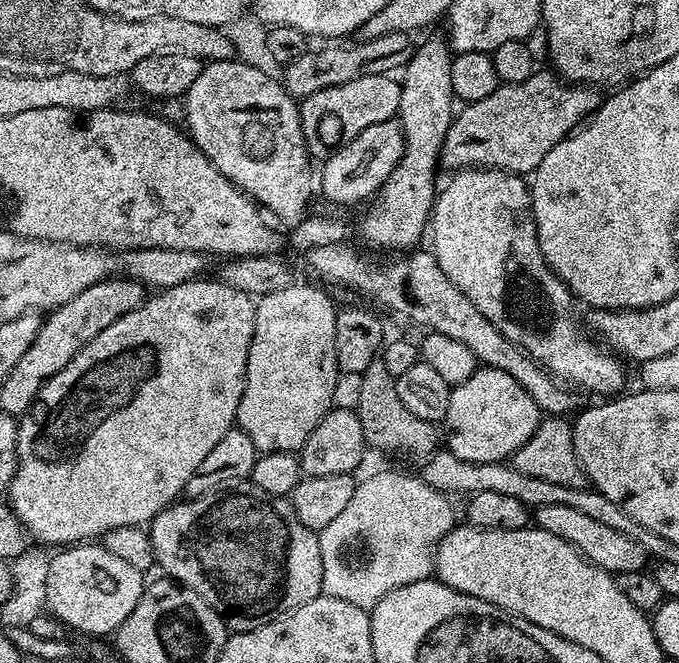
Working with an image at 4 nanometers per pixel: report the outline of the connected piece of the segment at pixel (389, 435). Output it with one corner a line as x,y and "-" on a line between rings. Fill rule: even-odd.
379,359
366,366
360,377
362,386
355,411
362,422
364,442
369,449
377,448
380,452
397,452
400,456
420,456
419,458
427,458
437,451
437,425
433,421
418,418
418,414
410,414
410,410
402,406
402,398
398,398
394,387
394,378

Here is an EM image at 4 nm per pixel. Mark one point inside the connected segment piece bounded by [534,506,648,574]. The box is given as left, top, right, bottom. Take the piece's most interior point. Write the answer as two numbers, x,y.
613,551

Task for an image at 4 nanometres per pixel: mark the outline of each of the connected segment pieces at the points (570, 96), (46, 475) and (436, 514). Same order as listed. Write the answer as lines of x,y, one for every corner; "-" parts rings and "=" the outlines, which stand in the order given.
537,70
526,82
501,84
494,94
465,103
461,107
464,109
453,115
439,163
451,170
498,168
517,174
535,172
542,158
577,131
602,103
601,97
596,97
595,87
565,82
548,72
=
219,278
204,279
187,280
173,288
157,291
155,294
149,295
140,307
130,310
130,314
122,314
122,318
118,318
118,322
110,322
110,326
106,326
106,330
102,330
102,334
90,338
90,342
86,342
86,346
82,346
82,350
78,350
78,354
74,354
74,358
70,358
70,362
66,362
66,366
62,366
62,370
58,370
58,374
54,374
54,378
50,378
42,386
42,390
38,390
35,402
28,407
27,412
23,416
19,417
16,426
16,473
12,479
11,486
8,487
6,500
13,514
23,524
24,531
28,533
33,541
41,540
44,544
60,544
56,546
75,546
81,542
91,541
93,538
102,538
110,530
118,530
118,526
147,525
162,509
167,508
169,504
177,503
181,499
182,493
188,487
190,478
194,478
194,474
198,470
198,466
202,466
206,454
210,454
210,450
214,450
214,446
218,446
218,441
222,439
222,434
229,432
236,424
236,411
238,410
238,402
242,398
246,366
248,365
248,355
250,354
250,342
254,334
256,306
253,297
242,294
242,290
234,290
234,286
226,286
=
376,472
365,480
361,479
354,490
354,498
350,498
342,514
338,514
338,518
334,518
334,522
318,534
319,549
322,551
323,593
369,611
390,590
431,577
440,540
458,524
457,509
455,512
448,500
451,499
445,493
430,486
419,475

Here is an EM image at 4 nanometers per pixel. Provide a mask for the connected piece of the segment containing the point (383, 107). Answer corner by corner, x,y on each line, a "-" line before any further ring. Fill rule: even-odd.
391,75
354,78
354,82
342,82
342,86
330,86
314,94
303,97
300,104
300,122
309,149
341,148
346,142
358,138
366,126
374,122
393,119
399,110
401,81

